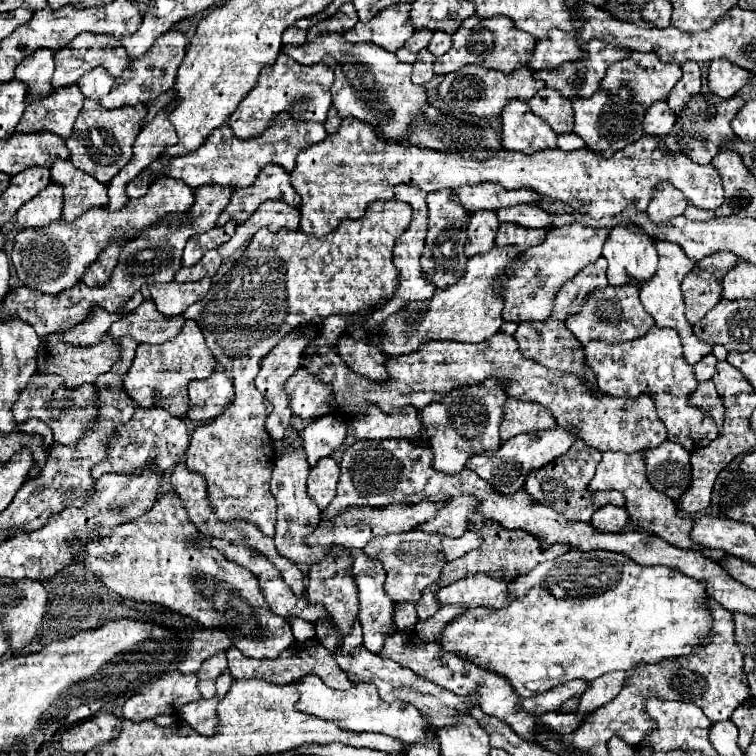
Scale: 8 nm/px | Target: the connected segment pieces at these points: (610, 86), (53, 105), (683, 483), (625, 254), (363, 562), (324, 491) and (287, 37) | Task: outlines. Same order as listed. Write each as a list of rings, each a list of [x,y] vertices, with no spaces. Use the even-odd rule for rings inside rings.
[[[629,52],[629,56],[621,62],[615,62],[609,70],[607,76],[603,78],[599,90],[609,92],[609,94],[617,94],[621,90],[621,86],[625,84],[627,90],[631,90],[631,100],[635,100],[641,106],[651,106],[657,100],[667,100],[671,88],[679,82],[681,78],[681,68],[671,64],[671,62],[663,62],[659,60],[657,54],[651,52]]]
[[[63,86],[43,100],[29,102],[17,132],[53,132],[61,138],[69,138],[75,118],[83,106],[83,94],[77,86]]]
[[[663,442],[647,450],[647,480],[651,486],[673,500],[679,500],[691,484],[691,454],[677,442]]]
[[[613,226],[603,244],[603,256],[609,262],[607,280],[611,286],[623,286],[629,280],[641,284],[657,270],[655,240],[643,236],[643,230],[635,226]]]
[[[351,550],[351,576],[353,576],[353,580],[357,584],[357,590],[359,590],[359,622],[361,622],[361,628],[363,628],[365,648],[371,650],[373,654],[379,654],[385,640],[391,634],[397,634],[397,626],[393,622],[395,604],[391,602],[391,598],[387,598],[387,594],[383,590],[385,570],[379,564],[381,562],[375,562],[367,554],[363,554],[363,550]]]
[[[321,458],[317,466],[311,468],[307,480],[307,492],[321,510],[325,510],[335,498],[337,482],[339,482],[339,466],[333,458]]]
[[[289,26],[289,28],[283,32],[283,44],[299,44],[299,42],[303,42],[303,40],[307,40],[307,36],[305,36],[305,32],[303,32],[301,28],[297,28],[297,26]]]

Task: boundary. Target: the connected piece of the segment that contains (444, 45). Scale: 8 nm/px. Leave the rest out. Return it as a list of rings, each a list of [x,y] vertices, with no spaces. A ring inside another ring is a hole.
[[[435,30],[433,32],[433,38],[431,38],[431,42],[429,42],[427,48],[429,48],[429,52],[433,56],[441,56],[441,54],[445,54],[451,48],[451,44],[453,44],[453,40],[451,40],[449,34],[443,34],[443,32]]]

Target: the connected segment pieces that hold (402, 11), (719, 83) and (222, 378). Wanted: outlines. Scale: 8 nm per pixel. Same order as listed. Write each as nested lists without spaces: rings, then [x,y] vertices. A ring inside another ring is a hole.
[[[395,4],[381,10],[367,24],[357,22],[343,34],[343,38],[347,42],[373,42],[389,52],[395,52],[413,36],[413,32],[415,28],[409,22],[409,6]]]
[[[715,60],[709,66],[709,90],[719,98],[735,96],[747,82],[751,82],[751,70],[743,70],[733,62]]]
[[[215,370],[205,380],[195,380],[189,386],[189,410],[187,418],[197,422],[209,422],[221,414],[223,406],[233,398],[233,382],[225,372]]]

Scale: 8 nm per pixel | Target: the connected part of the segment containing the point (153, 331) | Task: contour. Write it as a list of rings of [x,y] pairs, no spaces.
[[[143,300],[143,304],[135,312],[113,322],[109,332],[113,338],[131,336],[141,344],[145,344],[145,342],[147,344],[163,344],[177,336],[183,322],[185,320],[181,316],[175,316],[171,320],[163,318],[163,314],[157,312],[157,308],[151,300]]]

